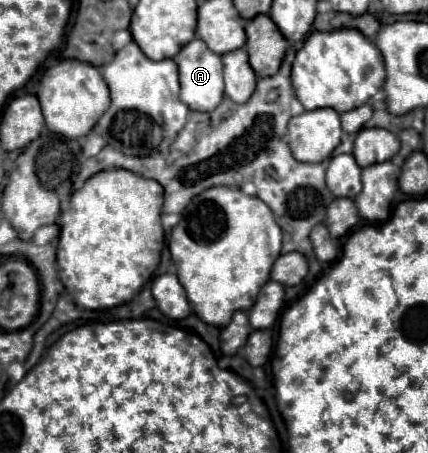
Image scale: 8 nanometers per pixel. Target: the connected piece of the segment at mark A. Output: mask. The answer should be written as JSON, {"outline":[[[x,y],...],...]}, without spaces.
{"outline":[[[200,38],[190,40],[176,56],[174,62],[178,64],[180,70],[180,100],[190,108],[198,112],[210,112],[214,110],[222,96],[224,96],[224,86],[222,86],[222,60],[218,54],[214,54]]]}

